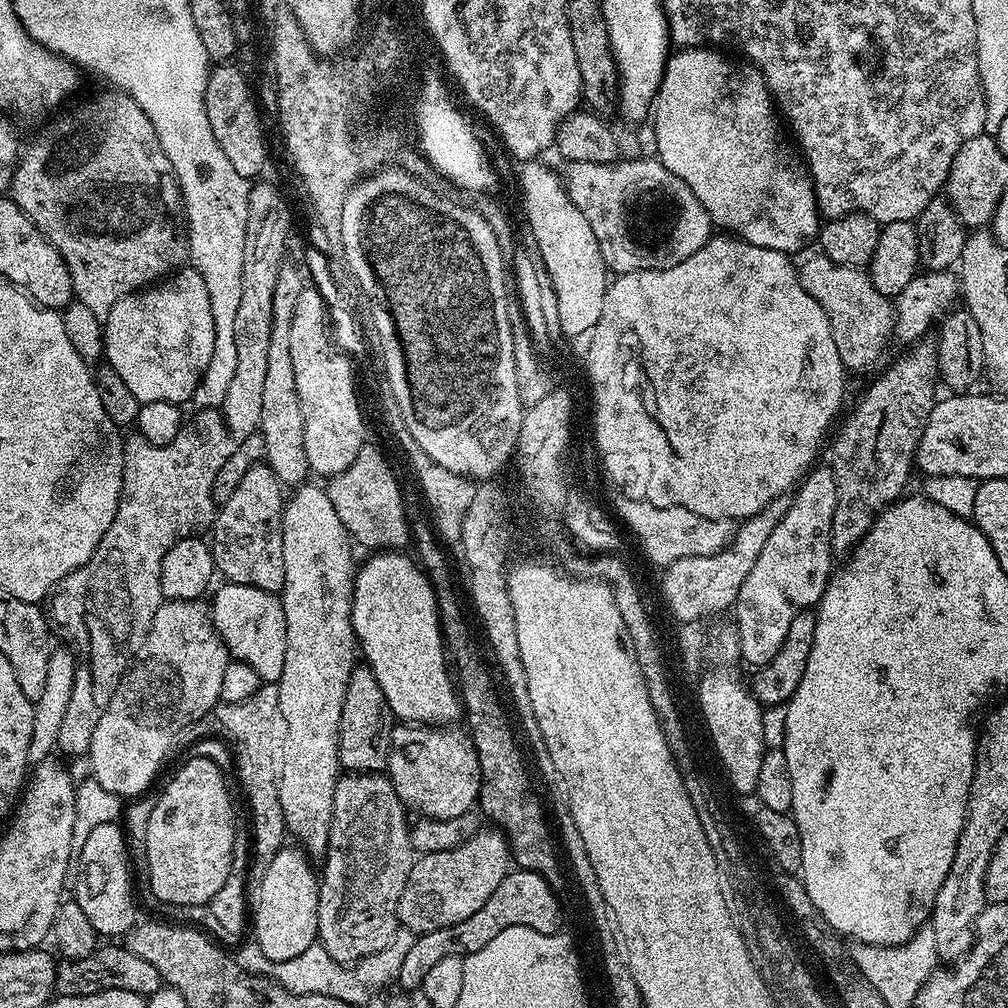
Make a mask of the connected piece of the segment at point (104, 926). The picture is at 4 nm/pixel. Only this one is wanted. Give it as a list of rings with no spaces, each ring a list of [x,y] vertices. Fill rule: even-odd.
[[[119,823],[98,825],[82,848],[78,859],[80,873],[76,876],[74,898],[82,906],[90,926],[101,936],[120,936],[132,931],[137,923],[136,908],[132,905],[132,876],[128,873],[130,849]]]

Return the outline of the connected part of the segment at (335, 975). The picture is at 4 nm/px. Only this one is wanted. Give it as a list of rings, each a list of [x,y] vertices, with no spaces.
[[[397,927],[394,938],[378,954],[370,954],[362,958],[352,966],[339,964],[326,950],[319,944],[314,943],[298,958],[286,958],[285,960],[271,960],[262,954],[262,950],[254,942],[248,942],[241,946],[237,952],[234,952],[236,965],[242,970],[246,970],[252,976],[263,976],[273,980],[287,992],[293,992],[296,996],[302,994],[322,994],[330,998],[338,998],[346,1002],[349,1006],[356,1004],[368,1004],[383,988],[388,988],[391,984],[395,985],[402,974],[402,965],[406,963],[406,954],[415,946],[417,937],[408,928]]]

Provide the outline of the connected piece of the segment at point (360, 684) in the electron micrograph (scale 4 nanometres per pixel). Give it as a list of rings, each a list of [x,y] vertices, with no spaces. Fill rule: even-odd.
[[[367,666],[353,668],[346,682],[346,698],[342,698],[342,718],[338,726],[340,767],[352,774],[380,774],[388,766],[388,747],[392,744],[394,717],[378,678]]]

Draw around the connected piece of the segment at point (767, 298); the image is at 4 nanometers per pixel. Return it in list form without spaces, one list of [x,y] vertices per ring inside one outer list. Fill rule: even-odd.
[[[719,234],[713,235],[698,251],[694,254],[690,254],[690,258],[686,258],[686,262],[678,262],[678,266],[670,266],[662,270],[622,272],[609,283],[608,289],[604,292],[602,314],[596,323],[597,332],[596,339],[594,339],[592,343],[591,365],[592,376],[595,379],[596,401],[598,402],[597,424],[600,446],[604,449],[604,456],[608,458],[609,467],[613,470],[612,475],[614,479],[619,481],[622,476],[622,480],[624,478],[626,483],[633,484],[633,486],[641,492],[637,493],[639,493],[646,504],[653,504],[659,508],[681,508],[682,510],[690,510],[694,514],[702,514],[702,518],[710,518],[711,520],[743,522],[749,520],[754,514],[761,512],[770,502],[774,502],[774,498],[791,493],[793,489],[803,481],[809,469],[817,463],[816,455],[819,454],[820,447],[822,447],[823,444],[825,447],[826,437],[829,435],[828,427],[830,427],[832,423],[835,425],[838,417],[841,415],[840,407],[844,404],[844,376],[846,377],[846,369],[842,358],[838,358],[838,346],[834,346],[834,334],[830,330],[830,322],[826,318],[826,310],[822,310],[822,306],[814,298],[810,298],[810,294],[806,294],[806,290],[800,284],[800,274],[797,265],[795,263],[792,265],[791,262],[788,261],[791,259],[789,259],[785,253],[779,252],[778,250],[754,246],[750,242],[741,240],[732,234],[720,235],[724,236],[719,236]]]

